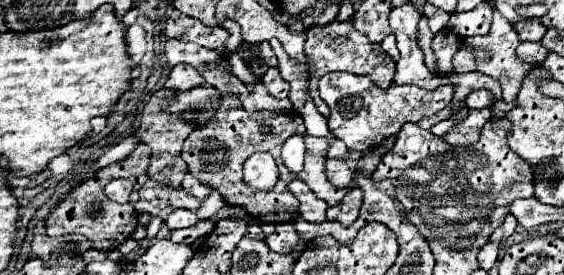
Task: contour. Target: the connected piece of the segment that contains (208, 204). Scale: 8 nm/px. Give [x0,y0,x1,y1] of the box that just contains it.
[196,189,226,219]

